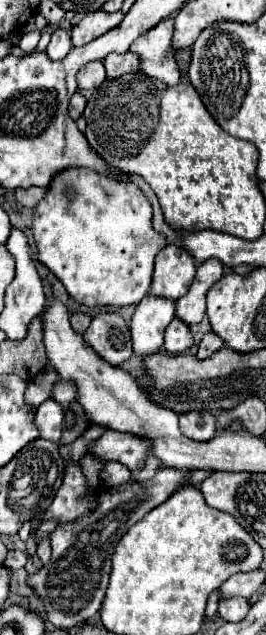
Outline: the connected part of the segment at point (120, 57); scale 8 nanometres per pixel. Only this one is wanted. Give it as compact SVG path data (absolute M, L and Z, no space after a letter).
M112 52L104 58L104 66L106 66L108 78L118 78L118 76L128 74L128 72L140 72L140 60L132 52L124 52L124 54Z

